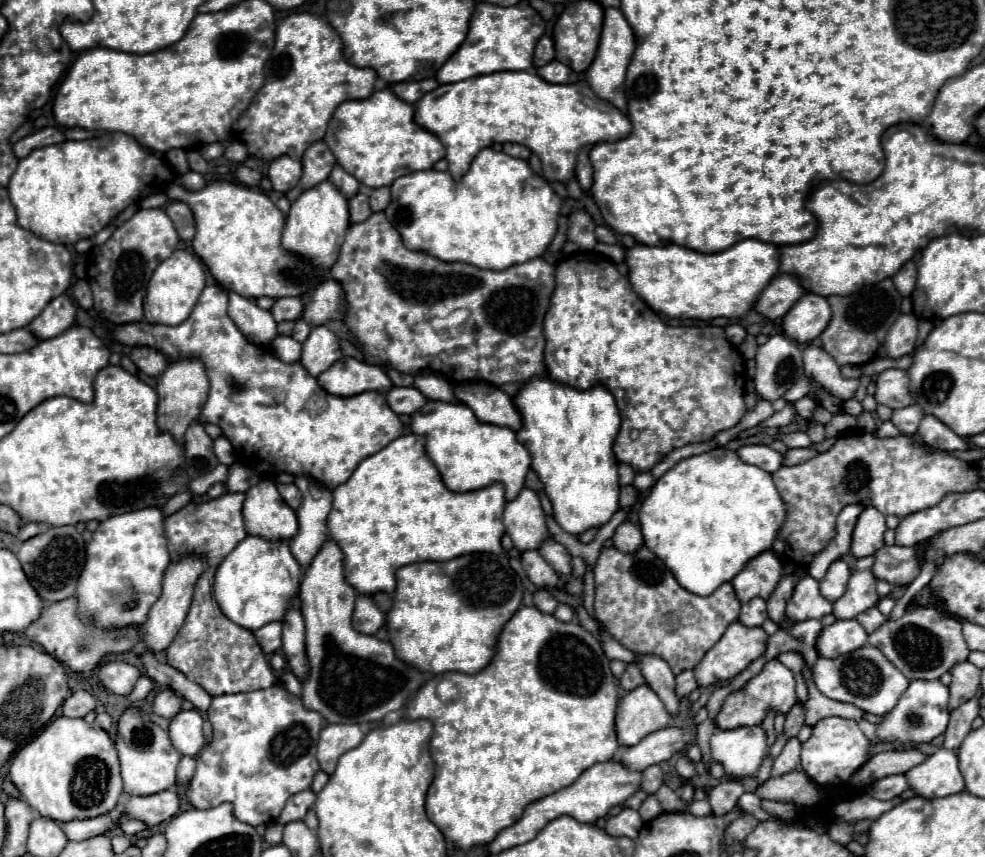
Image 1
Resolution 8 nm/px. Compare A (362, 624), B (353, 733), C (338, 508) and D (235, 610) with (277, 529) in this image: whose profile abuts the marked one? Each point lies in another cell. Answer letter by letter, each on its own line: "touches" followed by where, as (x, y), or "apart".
A: apart
B: apart
C: apart
D: touches (267, 539)

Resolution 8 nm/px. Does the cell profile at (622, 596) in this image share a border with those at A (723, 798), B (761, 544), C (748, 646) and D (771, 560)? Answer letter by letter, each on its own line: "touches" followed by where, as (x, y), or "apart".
A: apart
B: touches (675, 576)
C: touches (715, 643)
D: touches (735, 592)

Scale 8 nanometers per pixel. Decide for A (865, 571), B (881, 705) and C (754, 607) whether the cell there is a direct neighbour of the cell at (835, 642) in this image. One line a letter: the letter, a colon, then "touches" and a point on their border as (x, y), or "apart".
A: touches (846, 619)
B: touches (842, 655)
C: apart

